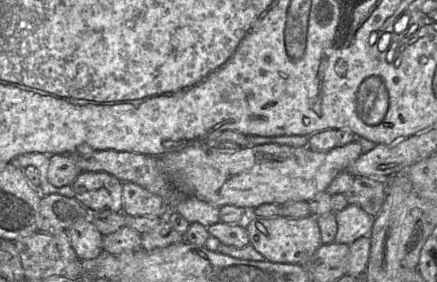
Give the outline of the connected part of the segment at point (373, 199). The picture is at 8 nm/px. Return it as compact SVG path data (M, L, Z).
M355 177L352 186L344 193L349 204L354 204L376 217L386 199L386 179Z

